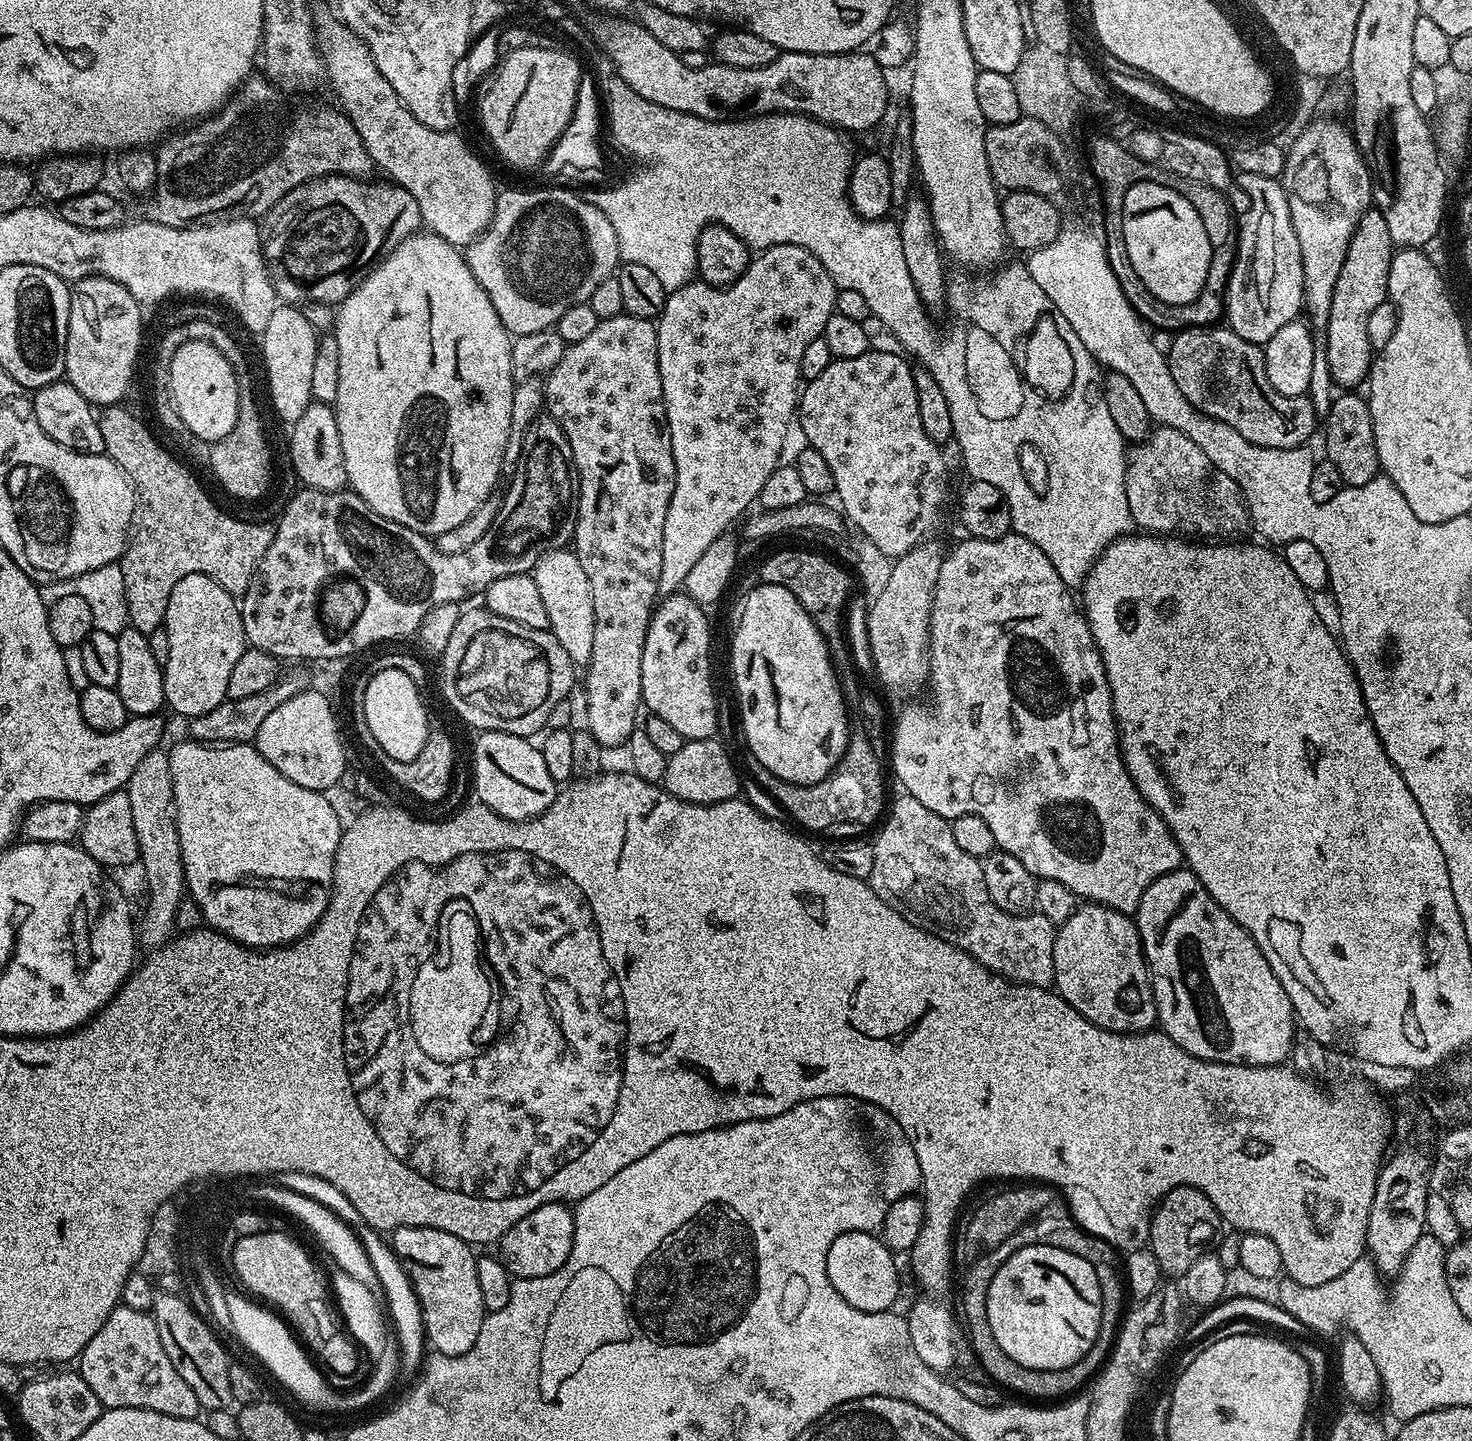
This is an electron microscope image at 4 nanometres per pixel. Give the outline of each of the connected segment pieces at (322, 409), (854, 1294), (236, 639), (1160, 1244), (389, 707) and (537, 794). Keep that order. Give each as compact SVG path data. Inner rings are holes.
M310 403L302 410L302 418L298 418L290 426L292 437L288 440L288 456L292 459L292 468L296 471L299 482L305 488L317 488L323 492L338 492L347 485L348 475L342 458L342 438L338 434L336 410L331 404Z
M847 1232L838 1238L828 1247L826 1254L826 1274L854 1306L854 1310L863 1312L886 1312L893 1307L896 1295L900 1292L900 1276L896 1273L897 1257L885 1245L879 1235L870 1232ZM892 1304L892 1305L891 1305Z
M186 574L186 578L182 578L182 582L178 582L170 594L163 626L169 634L172 647L172 656L163 667L165 705L169 709L172 707L183 718L210 714L210 710L228 699L230 673L234 671L234 666L238 663L238 658L242 658L246 647L237 597L231 596L206 574Z
M1185 1184L1181 1188L1172 1188L1155 1205L1152 1214L1152 1225L1148 1231L1148 1244L1154 1258L1158 1258L1161 1273L1165 1277L1179 1278L1194 1262L1209 1251L1208 1243L1217 1239L1221 1231L1222 1221L1218 1210L1202 1194L1202 1190L1194 1190Z
M387 668L370 678L365 690L365 721L370 734L374 734L378 746L382 746L390 758L398 758L398 762L410 762L418 758L426 746L430 731L428 712L424 709L424 700L416 684L419 683L405 669Z
M480 732L477 737L476 745L472 748L472 776L476 779L475 799L479 803L485 804L490 810L494 810L494 814L507 820L533 820L552 805L558 785L554 778L550 778L546 761L531 739L505 732Z

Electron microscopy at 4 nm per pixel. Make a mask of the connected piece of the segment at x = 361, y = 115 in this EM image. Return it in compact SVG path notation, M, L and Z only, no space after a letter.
M336 18L317 25L317 48L320 51L322 68L333 90L340 98L339 105L351 124L358 131L372 163L380 171L384 170L393 183L400 184L418 202L421 223L436 236L450 242L453 247L464 248L484 232L493 217L497 188L490 172L479 158L468 148L457 131L432 130L410 114L410 110L400 103L394 88L374 65L373 56L356 32Z

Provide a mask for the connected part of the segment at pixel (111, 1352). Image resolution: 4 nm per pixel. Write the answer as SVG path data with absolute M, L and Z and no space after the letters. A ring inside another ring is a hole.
M117 1306L110 1318L106 1318L102 1330L98 1330L80 1351L78 1371L86 1386L98 1394L98 1402L105 1409L154 1410L170 1418L187 1420L195 1420L201 1415L198 1397L186 1382L182 1382L182 1374L174 1370L174 1362L170 1362L166 1350L162 1350L158 1326L148 1312Z

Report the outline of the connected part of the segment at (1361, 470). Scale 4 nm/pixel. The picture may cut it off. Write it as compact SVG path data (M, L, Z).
M1348 390L1328 408L1328 417L1322 420L1322 436L1324 432L1324 448L1326 459L1338 466L1338 474L1342 474L1342 482L1350 488L1366 486L1378 475L1381 475L1378 446L1374 442L1374 422L1370 418L1370 406L1363 395Z

